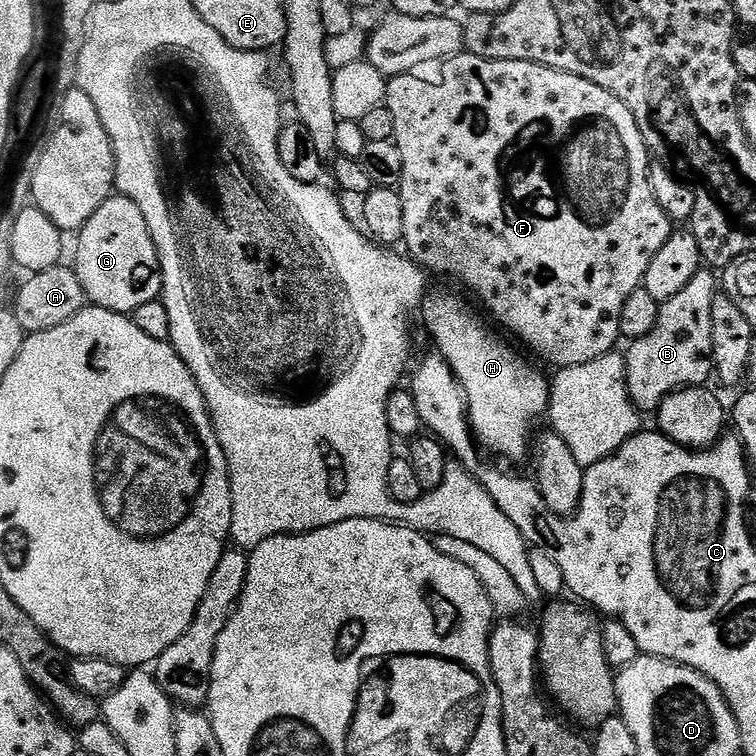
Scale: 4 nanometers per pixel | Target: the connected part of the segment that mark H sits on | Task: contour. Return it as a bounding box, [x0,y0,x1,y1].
[422,292,550,460]

